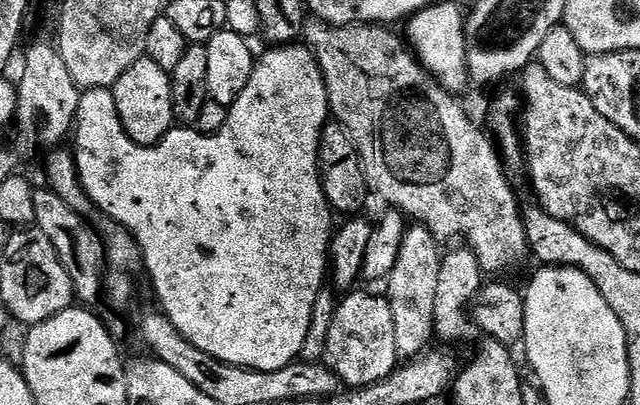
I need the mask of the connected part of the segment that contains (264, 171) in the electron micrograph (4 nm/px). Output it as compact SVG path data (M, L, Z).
M278 44L270 48L263 58L259 57L255 61L251 79L228 109L227 122L218 130L216 136L203 136L194 128L174 128L167 137L158 141L157 146L135 146L124 132L113 101L108 100L107 91L88 90L78 99L78 117L72 131L72 155L77 166L81 190L87 199L91 203L94 201L104 213L111 214L116 220L114 222L126 228L138 241L142 261L145 263L144 270L150 273L150 278L154 281L154 290L158 293L157 305L179 330L180 336L201 352L206 352L208 356L226 365L258 370L261 373L276 372L294 362L301 355L298 353L305 348L306 337L310 334L310 321L313 320L314 309L318 306L318 293L322 290L322 281L327 281L328 278L332 211L322 190L318 156L322 148L323 133L332 115L328 88L322 69L314 59L314 51L302 44Z

